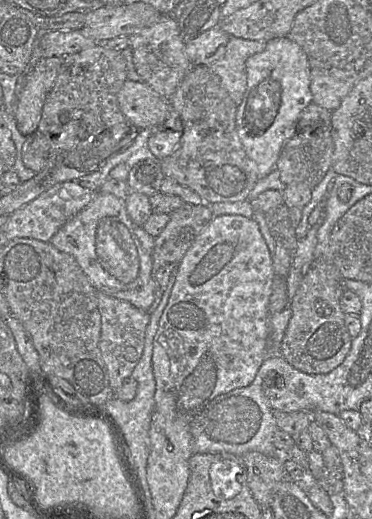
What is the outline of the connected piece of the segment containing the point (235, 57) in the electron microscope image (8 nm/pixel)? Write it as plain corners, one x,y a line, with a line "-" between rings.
230,36
224,56
209,68
219,76
231,99
239,104
247,85
246,60
262,52
267,41
246,40

